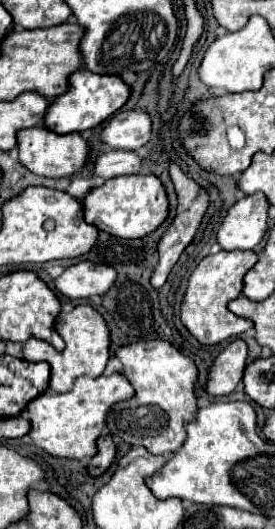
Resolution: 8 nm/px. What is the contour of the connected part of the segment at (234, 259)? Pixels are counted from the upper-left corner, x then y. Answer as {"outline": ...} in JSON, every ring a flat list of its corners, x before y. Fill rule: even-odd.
{"outline":[[219,251,199,261,189,277,189,285,181,303,181,323,201,345,217,345,229,337,237,337,251,329,251,321,233,315,227,309,231,299,237,299,243,289,243,275,255,265,259,257,253,251]]}

